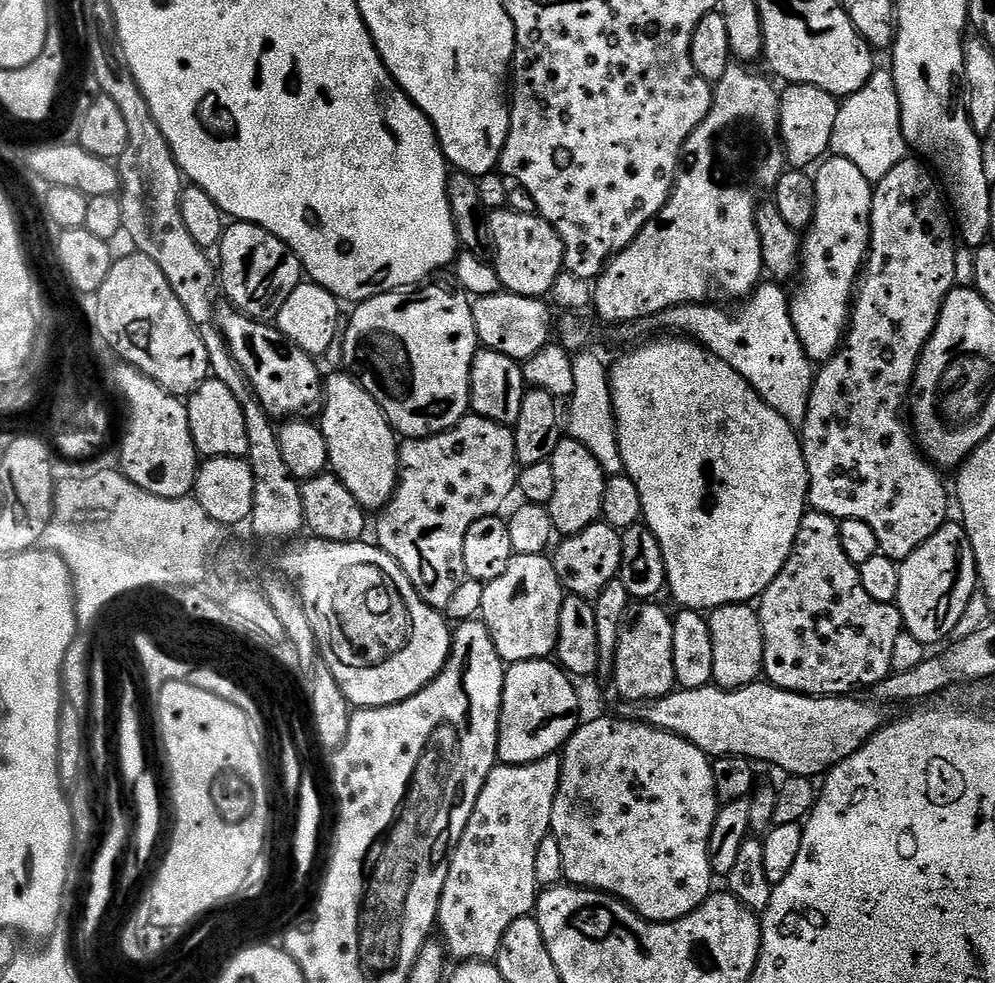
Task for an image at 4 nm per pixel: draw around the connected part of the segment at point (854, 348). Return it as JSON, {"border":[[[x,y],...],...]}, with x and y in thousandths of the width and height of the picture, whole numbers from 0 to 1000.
{"border":[[[910,161],[905,163],[903,169],[891,172],[887,181],[879,184],[876,197],[876,237],[872,247],[872,263],[868,267],[866,280],[861,288],[854,312],[852,337],[848,340],[848,349],[845,350],[844,355],[833,366],[827,367],[819,379],[814,409],[812,410],[812,420],[806,432],[808,469],[812,479],[812,513],[819,520],[834,523],[843,530],[870,531],[870,535],[874,535],[874,539],[878,539],[878,544],[882,546],[884,562],[902,572],[919,564],[919,560],[923,560],[923,555],[927,555],[927,551],[931,551],[931,547],[938,545],[948,533],[954,532],[955,529],[955,525],[953,525],[954,493],[953,496],[949,493],[949,488],[945,485],[948,483],[943,479],[941,473],[930,468],[919,455],[919,444],[914,432],[910,428],[908,431],[904,427],[904,415],[908,411],[910,414],[911,408],[914,406],[917,387],[921,383],[921,369],[925,367],[925,359],[928,358],[929,353],[933,351],[933,346],[939,340],[949,305],[957,298],[957,294],[962,292],[960,248],[963,248],[963,244],[959,239],[959,224],[955,219],[950,196],[947,194],[946,188],[939,182],[938,176],[924,162]]]}

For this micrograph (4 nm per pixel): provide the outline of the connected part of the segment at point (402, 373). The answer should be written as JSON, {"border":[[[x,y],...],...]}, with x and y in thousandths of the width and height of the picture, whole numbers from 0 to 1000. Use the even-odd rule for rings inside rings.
{"border":[[[438,287],[413,295],[385,297],[382,301],[359,308],[358,318],[351,326],[349,322],[344,338],[345,373],[350,381],[370,398],[380,413],[384,413],[395,436],[412,448],[427,448],[429,444],[450,439],[472,419],[472,376],[480,357],[474,309],[465,296],[453,297],[434,288]]]}

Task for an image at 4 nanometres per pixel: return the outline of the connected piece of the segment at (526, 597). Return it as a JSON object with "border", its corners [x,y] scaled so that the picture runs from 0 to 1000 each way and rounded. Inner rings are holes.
{"border":[[[516,565],[513,576],[509,576],[509,584],[485,595],[484,601],[481,626],[492,641],[496,657],[508,677],[550,671],[558,664],[561,629],[569,603],[550,565]]]}

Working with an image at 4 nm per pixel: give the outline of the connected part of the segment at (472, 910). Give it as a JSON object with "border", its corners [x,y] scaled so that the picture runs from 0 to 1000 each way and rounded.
{"border":[[[555,776],[550,779],[503,777],[494,781],[484,800],[484,808],[480,808],[480,816],[476,816],[468,844],[464,844],[464,852],[454,864],[448,901],[444,905],[442,925],[438,931],[441,955],[449,972],[453,976],[455,973],[455,978],[497,978],[509,946],[513,946],[521,934],[538,929],[541,915],[538,879],[543,869],[542,859],[555,845],[557,816],[563,799],[562,776]]]}

